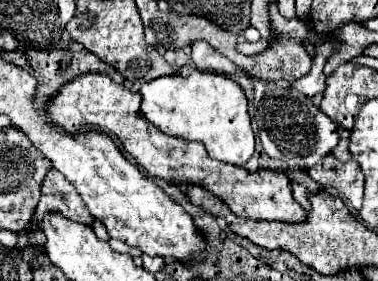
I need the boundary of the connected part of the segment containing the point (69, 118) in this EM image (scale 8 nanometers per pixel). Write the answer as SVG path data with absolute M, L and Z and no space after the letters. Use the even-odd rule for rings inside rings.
M81 74L63 84L53 94L47 106L47 114L51 116L51 122L55 126L63 128L69 134L81 130L81 124L115 134L127 154L133 156L137 164L147 170L149 176L159 176L169 184L197 184L219 196L229 206L229 210L241 218L281 222L301 222L301 218L305 218L305 210L293 200L289 178L283 170L273 170L273 178L269 178L267 182L259 172L249 172L243 166L233 166L209 158L201 142L167 136L149 120L145 120L139 110L139 96L139 92L131 92L127 86L117 84L107 74Z

